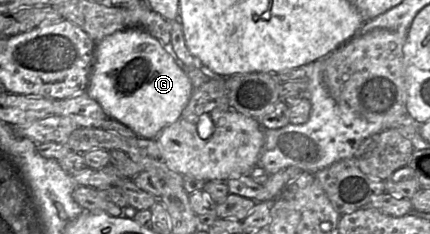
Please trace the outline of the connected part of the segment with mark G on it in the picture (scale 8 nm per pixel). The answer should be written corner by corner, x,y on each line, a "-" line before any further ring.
131,28
125,29
122,31
116,31
115,33
106,36
102,40
98,41
95,46
94,52
94,61
93,67
89,78
88,87
86,89
86,93
92,99
97,101
108,118
115,119
124,125
131,128
138,137
146,138
146,139
153,139
157,138
157,136
161,133
161,131
171,125
172,123
176,122
182,114
182,111
187,106
191,95
193,92
193,85
187,74
185,73
182,65
166,50
163,44
156,39
155,37
151,36
148,32
141,28

